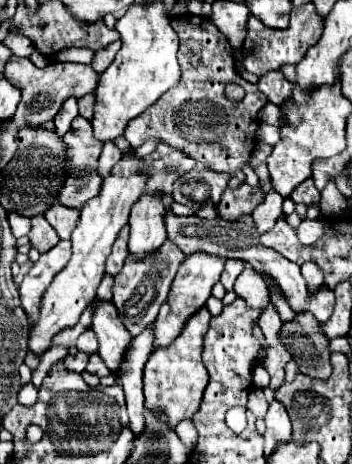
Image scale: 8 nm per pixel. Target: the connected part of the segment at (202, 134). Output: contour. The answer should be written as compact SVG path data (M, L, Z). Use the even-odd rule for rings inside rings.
M178 16L172 18L172 28L176 32L194 32L194 36L186 34L186 38L180 40L180 52L178 60L182 66L182 78L178 86L174 86L170 92L166 92L154 106L146 108L130 126L126 126L126 140L132 144L132 148L142 146L148 138L162 140L164 144L182 150L190 158L194 158L198 164L216 170L216 172L228 172L232 188L240 186L244 182L242 166L248 162L250 152L256 146L256 128L258 128L258 112L262 106L266 106L266 96L250 82L246 82L234 68L232 48L228 50L226 36L210 22L210 18L204 16ZM198 54L200 64L192 66L190 56ZM236 82L246 90L246 96L242 102L228 102L224 98L224 84Z

